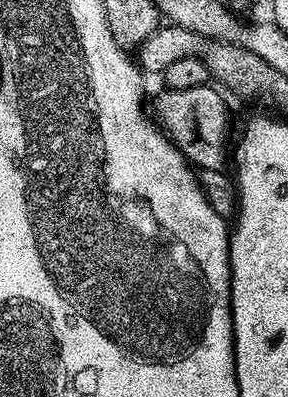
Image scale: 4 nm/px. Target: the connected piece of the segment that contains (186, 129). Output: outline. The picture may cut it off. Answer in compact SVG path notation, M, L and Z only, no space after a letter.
M208 83L182 92L168 89L166 93L159 98L158 121L165 127L179 151L186 155L190 163L199 162L198 167L202 171L224 171L226 162L227 165L229 162L229 152L225 150L229 138L229 110L222 94Z

